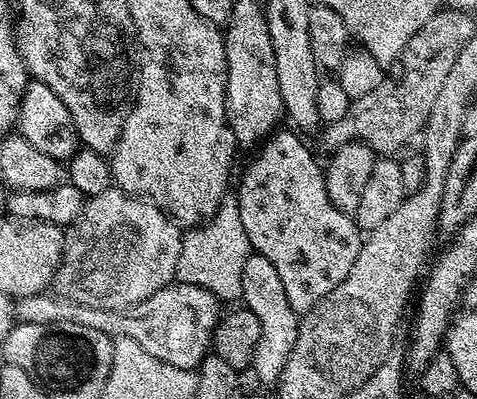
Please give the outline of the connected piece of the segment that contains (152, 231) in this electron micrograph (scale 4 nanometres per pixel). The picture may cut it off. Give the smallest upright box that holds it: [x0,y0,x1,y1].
[52,187,183,309]

